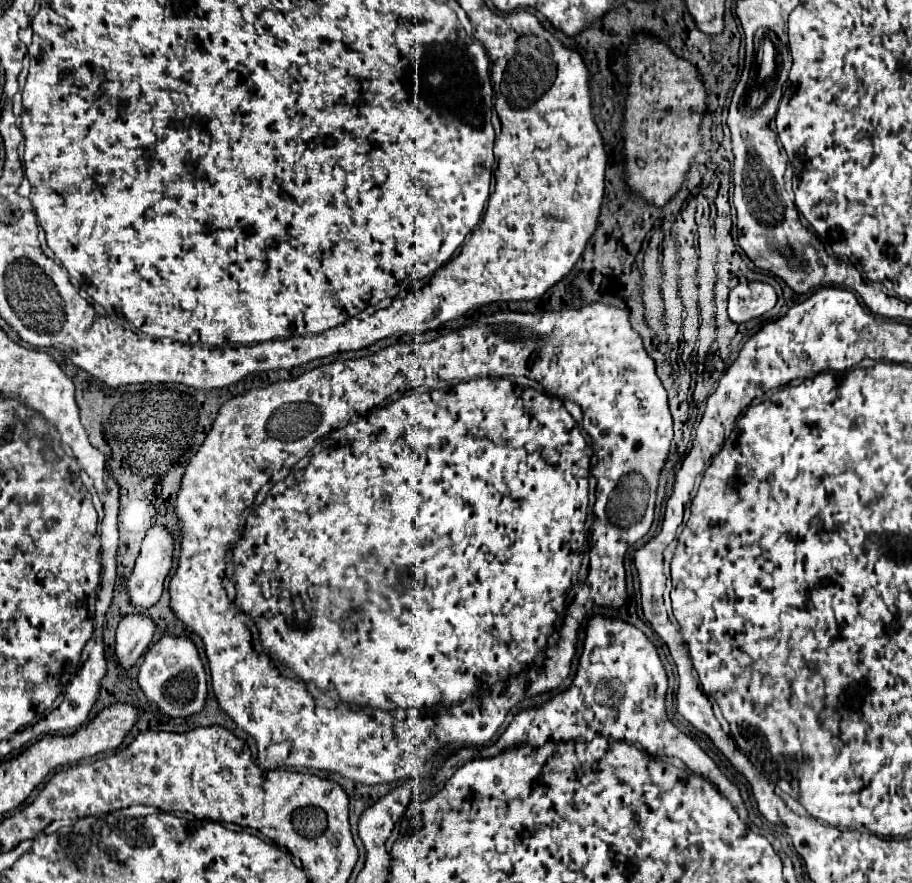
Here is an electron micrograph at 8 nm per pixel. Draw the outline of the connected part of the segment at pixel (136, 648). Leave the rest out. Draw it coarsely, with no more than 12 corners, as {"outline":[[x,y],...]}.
{"outline":[[146,613],[126,615],[116,629],[122,673],[144,655],[154,635]]}

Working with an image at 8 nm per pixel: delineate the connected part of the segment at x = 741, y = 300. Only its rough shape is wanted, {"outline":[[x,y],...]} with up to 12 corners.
{"outline":[[752,281],[730,291],[728,315],[746,323],[776,305],[768,283]]}

